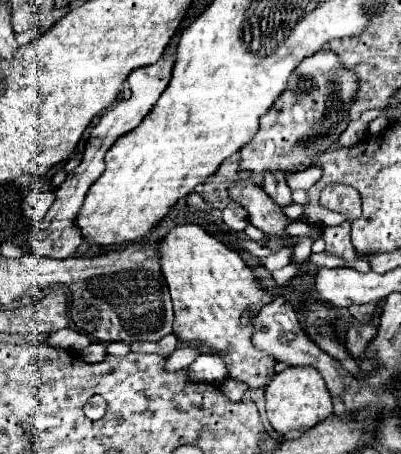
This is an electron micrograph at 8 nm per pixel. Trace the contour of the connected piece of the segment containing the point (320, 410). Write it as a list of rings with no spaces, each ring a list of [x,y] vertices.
[[[311,365],[287,367],[281,373],[277,373],[273,381],[265,387],[265,399],[267,419],[279,435],[305,433],[307,429],[315,427],[333,413],[333,399],[329,395],[329,389],[325,387],[325,381],[319,375],[319,371],[311,369]]]

